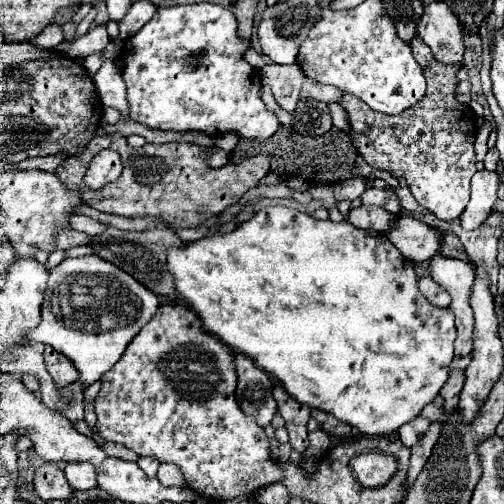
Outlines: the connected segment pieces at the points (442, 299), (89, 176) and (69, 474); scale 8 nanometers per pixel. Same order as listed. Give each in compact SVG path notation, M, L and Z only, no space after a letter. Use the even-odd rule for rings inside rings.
M422 278L420 282L418 282L418 288L420 288L420 292L434 304L434 306L448 306L448 302L450 302L450 296L432 280L432 278Z
M102 150L94 160L90 162L90 168L86 172L86 186L88 188L102 188L108 182L114 182L122 174L122 162L120 154L114 150Z
M68 464L64 474L74 490L90 490L96 486L96 472L90 464Z

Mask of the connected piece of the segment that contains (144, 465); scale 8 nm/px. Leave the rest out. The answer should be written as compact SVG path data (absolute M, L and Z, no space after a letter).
M142 456L142 458L138 460L138 466L146 472L148 478L154 478L154 476L156 476L156 470L158 470L158 466L160 466L160 462L158 462L156 458L152 458L152 456Z

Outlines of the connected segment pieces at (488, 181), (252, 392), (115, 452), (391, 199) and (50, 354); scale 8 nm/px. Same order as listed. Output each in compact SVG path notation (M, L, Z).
M476 172L472 178L472 198L466 206L466 210L460 216L462 228L464 230L474 230L478 228L492 212L492 206L498 198L498 186L500 178L496 172Z
M236 354L234 358L236 374L238 374L238 386L236 386L236 402L242 412L252 416L258 426L266 428L274 414L278 412L276 400L272 396L274 382L272 378L256 368L248 356Z
M108 442L108 444L104 444L102 448L104 448L110 456L118 456L118 458L132 460L132 462L136 462L136 460L138 460L138 454L136 454L136 452L132 452L130 448L122 446L122 444L112 444L112 442Z
M368 188L362 196L362 204L372 204L372 206L380 206L392 214L400 214L400 200L394 192L390 190L378 190L378 188Z
M44 348L44 356L46 356L46 368L54 378L56 386L66 386L78 380L80 374L76 372L76 368L72 368L72 362L66 356L60 356L60 352L56 352L54 348Z

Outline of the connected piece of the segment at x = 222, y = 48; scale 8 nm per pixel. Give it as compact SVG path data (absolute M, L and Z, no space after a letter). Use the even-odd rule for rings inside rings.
M208 2L192 6L160 6L148 24L124 40L122 78L126 82L130 118L156 130L200 130L212 136L236 132L240 138L270 138L280 122L260 100L262 80L258 70L244 60L244 52L250 48L252 42L238 36L232 12L222 6Z

